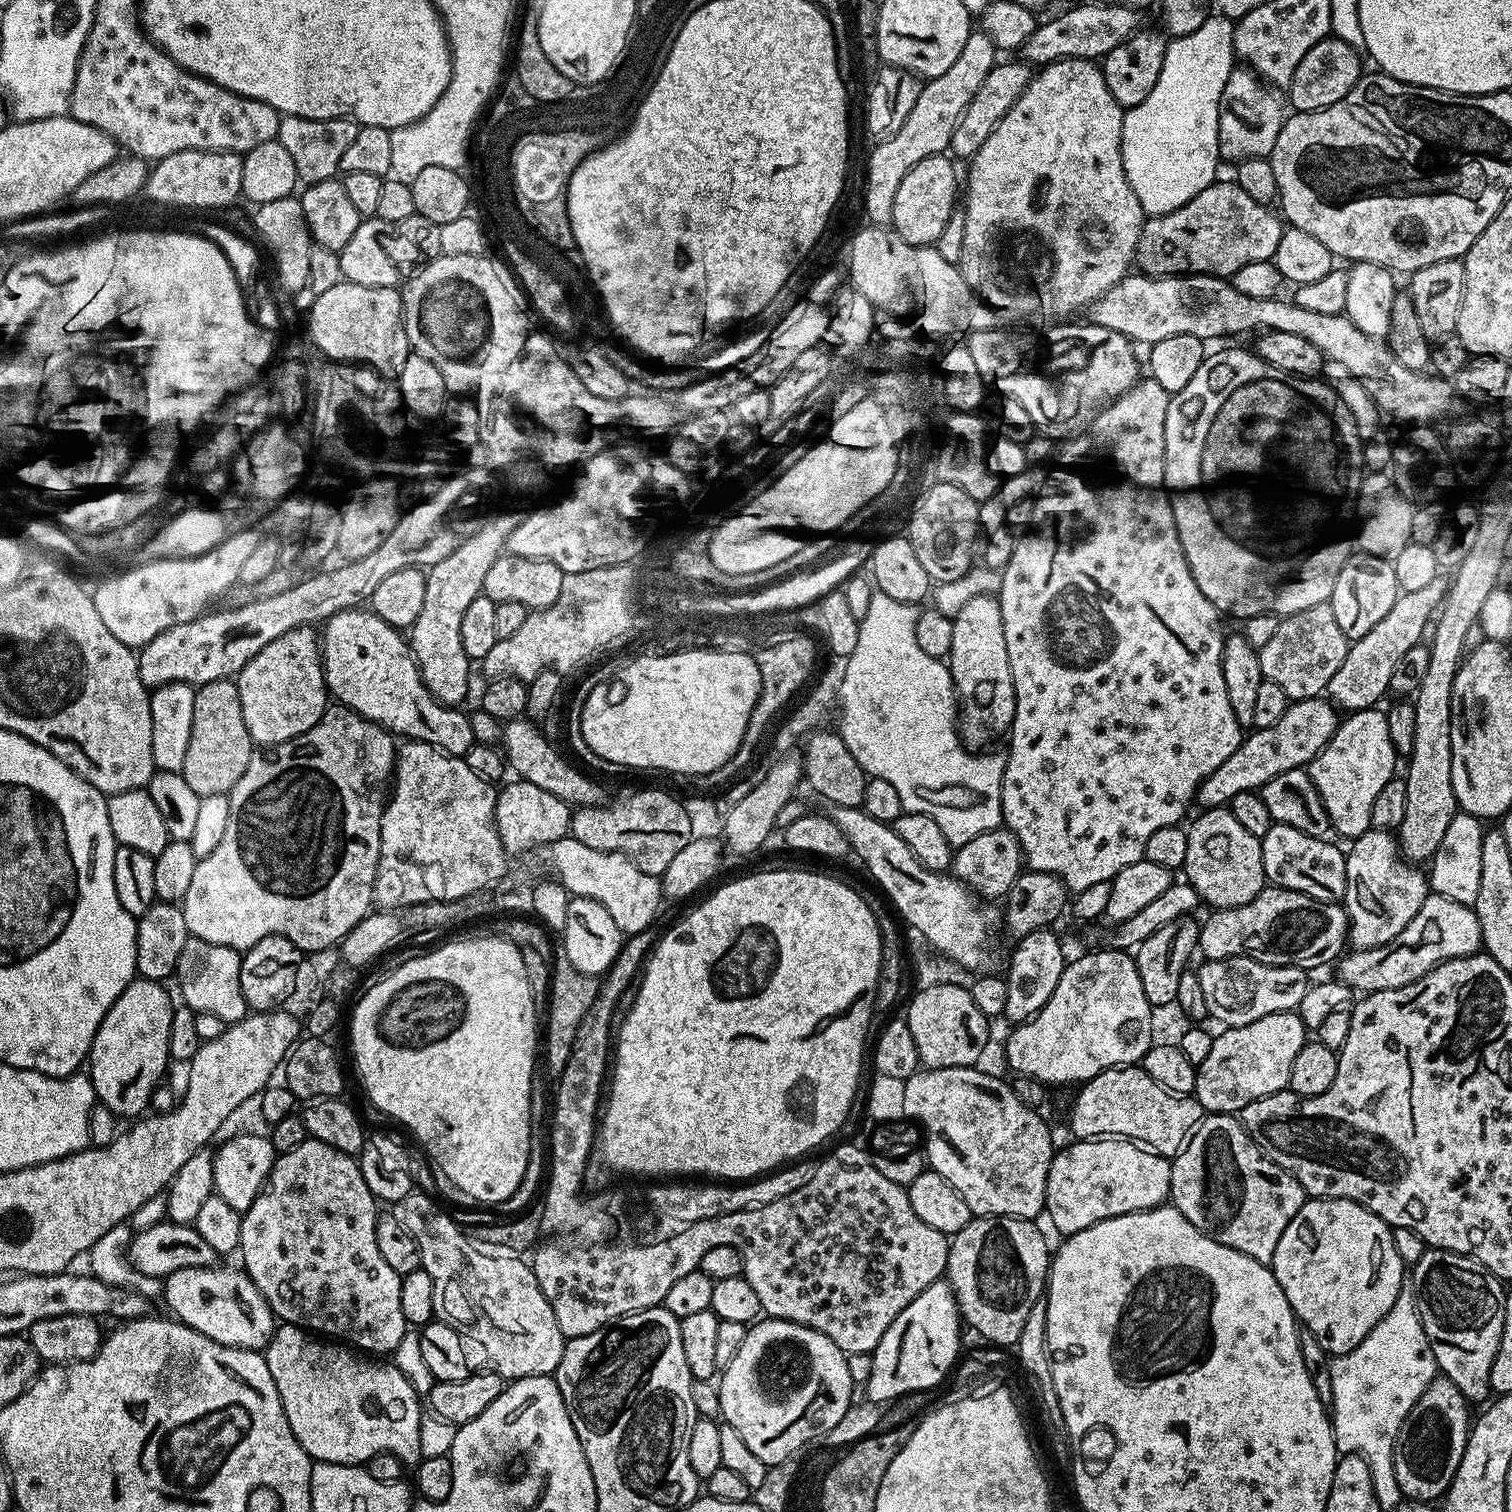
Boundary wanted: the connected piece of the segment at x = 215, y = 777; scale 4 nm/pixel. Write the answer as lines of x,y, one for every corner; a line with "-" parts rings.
235,679
206,682
194,694
194,722
190,722
190,746
186,746
184,777
186,783
200,797
227,794
246,774
254,745
242,718
242,702
238,698

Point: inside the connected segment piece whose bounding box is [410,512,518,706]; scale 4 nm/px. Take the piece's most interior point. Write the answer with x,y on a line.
436,642

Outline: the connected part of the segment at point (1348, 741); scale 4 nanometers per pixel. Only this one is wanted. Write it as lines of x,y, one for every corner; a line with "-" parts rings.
1379,707
1349,711
1336,725
1336,732
1326,742
1320,755
1307,765
1308,777
1314,782
1328,812
1331,831
1355,838
1372,828
1374,798
1396,775
1398,753
1390,742
1388,718

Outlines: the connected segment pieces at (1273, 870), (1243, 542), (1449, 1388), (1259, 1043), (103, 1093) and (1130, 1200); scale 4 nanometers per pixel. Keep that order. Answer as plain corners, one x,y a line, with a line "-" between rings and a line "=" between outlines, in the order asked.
1273,823
1270,830
1260,837
1262,846
1262,866
1269,885
1277,888
1289,888
1298,894
1306,894
1315,900
1330,902
1331,904
1343,901
1346,890
1346,852
1342,847
1331,844
1324,836
1311,836
1302,830
1294,830
1294,826
=
1224,348
1221,352
1209,351
1202,366
1198,366
1190,383
1182,390
1171,393
1166,410
1166,446
1164,447
1164,487
1170,493
1174,522
1182,550
1188,559
1190,574
1198,582
1198,590
1210,598
1210,602
1220,613
1233,612
1239,618
1257,612
1270,612
1281,617
1291,612
1306,610
1310,606
1331,601
1334,582
1348,560
1348,519
1353,519
1358,504
1362,469
1364,468
1364,450
1358,434
1358,425
1350,414
1346,402
1336,392
1335,387
1327,383
1319,384
1316,378
1288,376
1282,370
1262,362
1255,351
1244,348
=
1437,1378
1426,1386
1422,1398
1406,1414
1394,1446
1394,1478
1398,1478
1401,1497
1436,1502
1447,1492
1466,1450
1470,1427
1468,1409
1470,1403
1454,1382
=
1299,1011
1275,1012
1266,1018
1258,1018
1258,1022
1250,1022
1241,1028
1225,1027
1221,1036
1217,1035
1210,1046
1210,1054
1206,1054
1206,1062
1202,1062
1196,1070
1195,1098
1205,1113
1236,1114
1250,1102
1288,1088
1290,1070
1294,1066
1294,1058
1298,1058
1298,1050
1306,1042
1306,1029
=
143,978
128,984
114,1006
110,1006
106,1018
102,1018
88,1052
86,1072
92,1077
97,1101
118,1118
136,1118
145,1111
143,1108
152,1100
152,1091
170,1065
168,1043
174,1003
164,987
163,983
=
1123,1138
1073,1139
1057,1151
1046,1178
1046,1216
1067,1238
1106,1218
1161,1207
1172,1190
1172,1160

